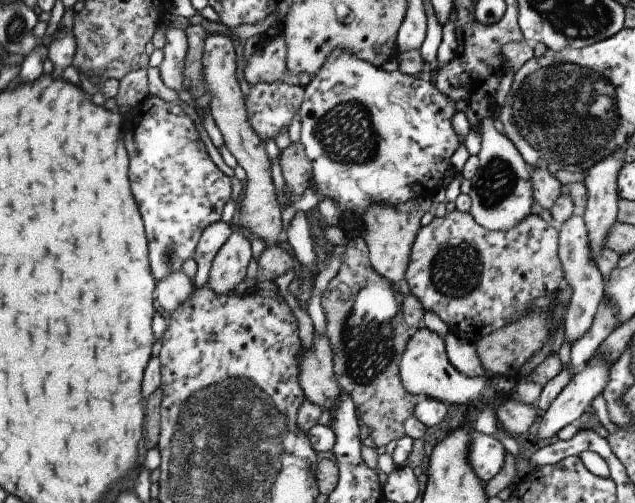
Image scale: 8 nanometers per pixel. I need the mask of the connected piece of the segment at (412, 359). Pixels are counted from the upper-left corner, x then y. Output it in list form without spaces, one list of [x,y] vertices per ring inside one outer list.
[[[425,326],[410,333],[399,360],[399,379],[407,393],[422,397],[432,397],[443,403],[466,404],[483,397],[492,402],[504,397],[512,387],[510,380],[503,375],[467,377],[460,374],[449,362],[445,353],[443,338]]]

